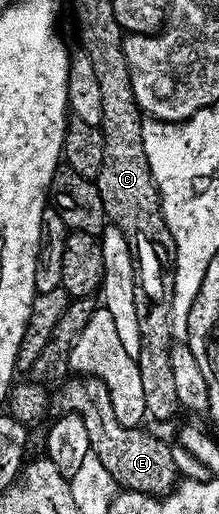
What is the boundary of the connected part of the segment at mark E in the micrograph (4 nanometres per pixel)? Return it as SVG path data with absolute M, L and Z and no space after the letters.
M88 378L85 383L85 386L75 386L72 380L65 381L60 398L64 401L63 409L79 414L86 424L88 435L92 437L91 453L110 472L117 487L153 496L169 493L178 482L176 462L172 459L170 448L172 446L148 434L144 428L129 428L118 424L106 387L97 378Z

